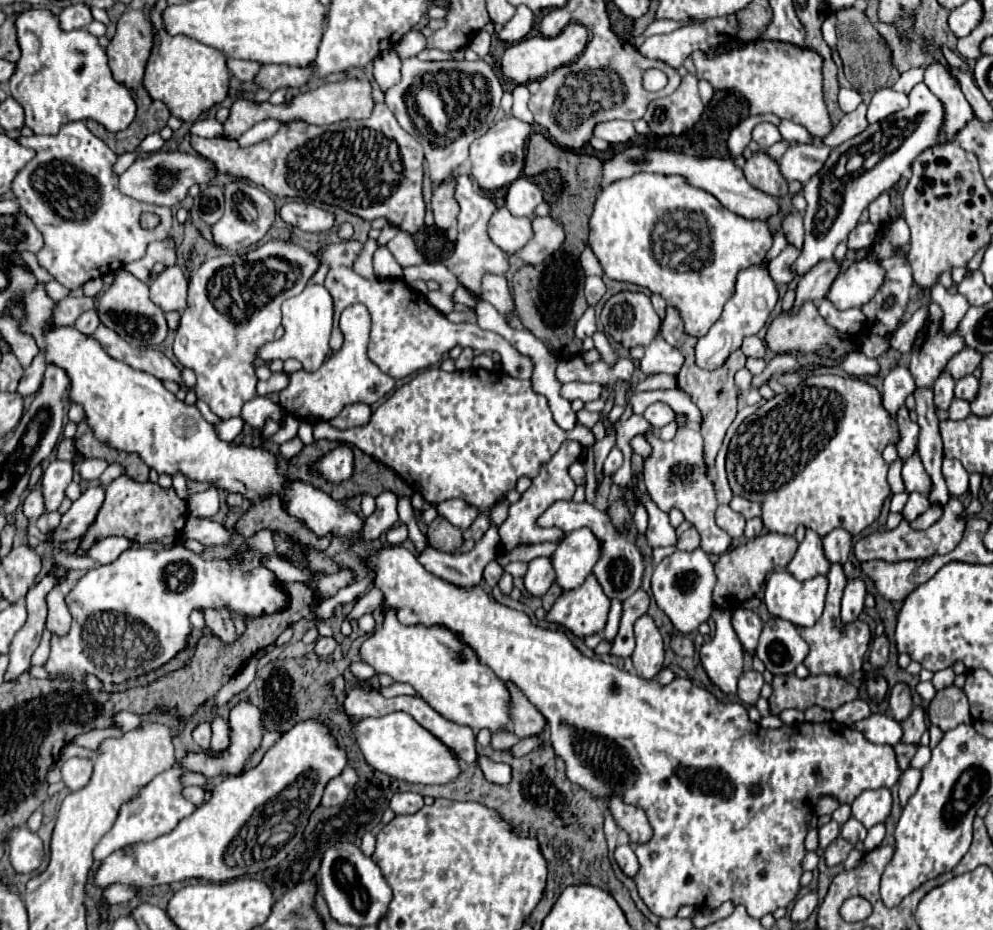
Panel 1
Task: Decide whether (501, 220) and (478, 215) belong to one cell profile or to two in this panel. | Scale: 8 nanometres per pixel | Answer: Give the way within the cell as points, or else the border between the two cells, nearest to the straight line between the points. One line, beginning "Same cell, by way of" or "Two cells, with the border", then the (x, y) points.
Two cells, with the border (498, 206), (488, 223), (489, 238), (510, 257)

